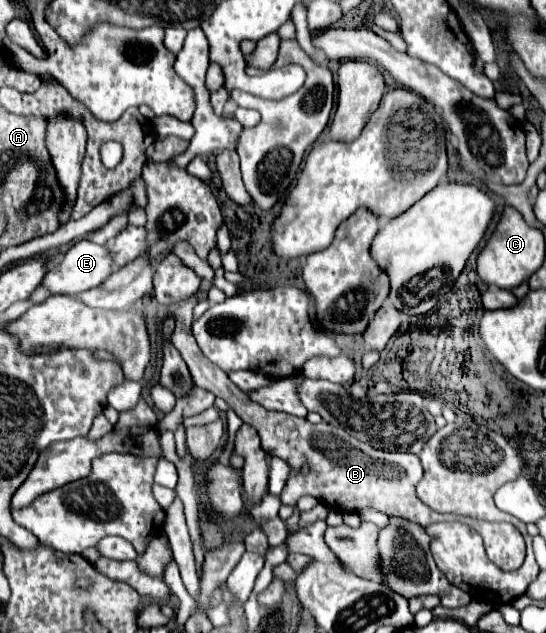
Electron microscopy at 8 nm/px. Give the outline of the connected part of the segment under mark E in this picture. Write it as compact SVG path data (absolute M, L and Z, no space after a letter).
M80 239L70 245L62 263L58 263L54 269L50 269L42 283L48 287L48 291L52 295L78 295L86 289L94 289L100 283L104 283L112 275L112 271L114 271L114 259L112 259L108 247Z

